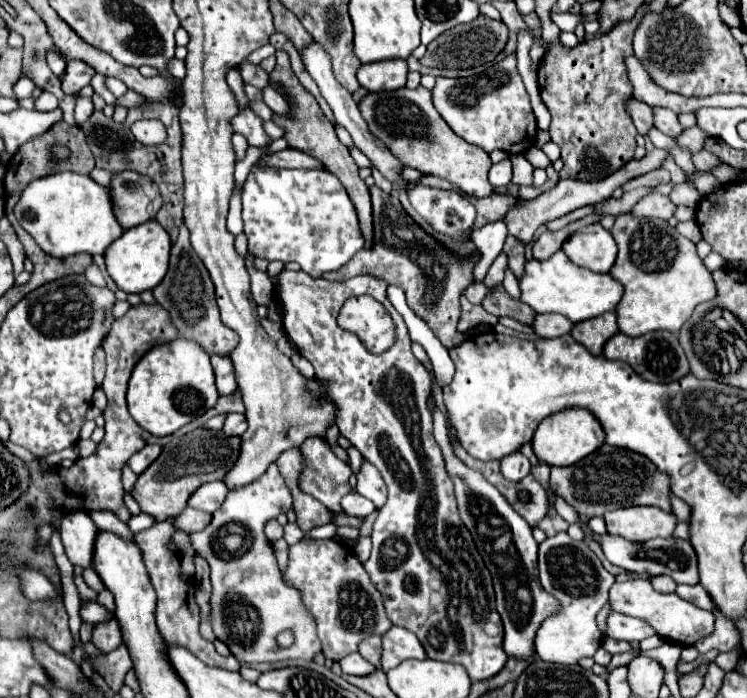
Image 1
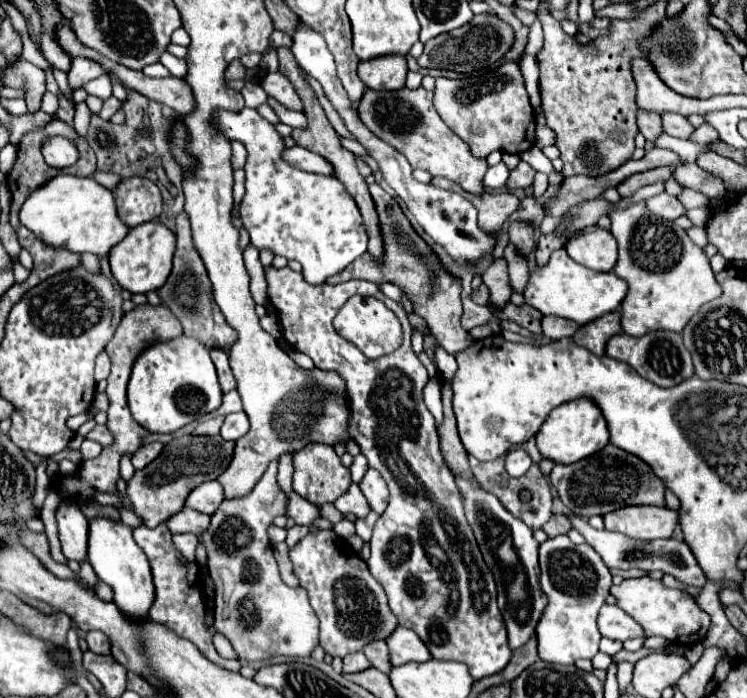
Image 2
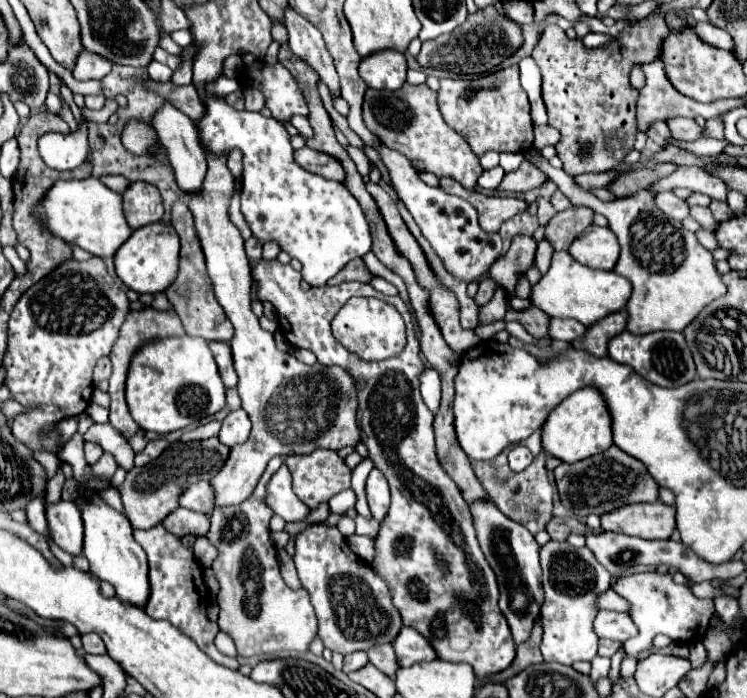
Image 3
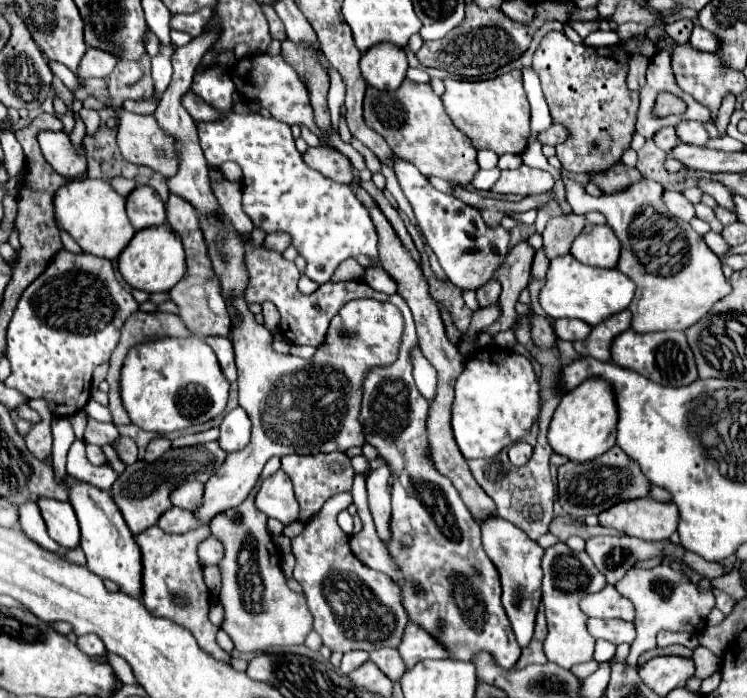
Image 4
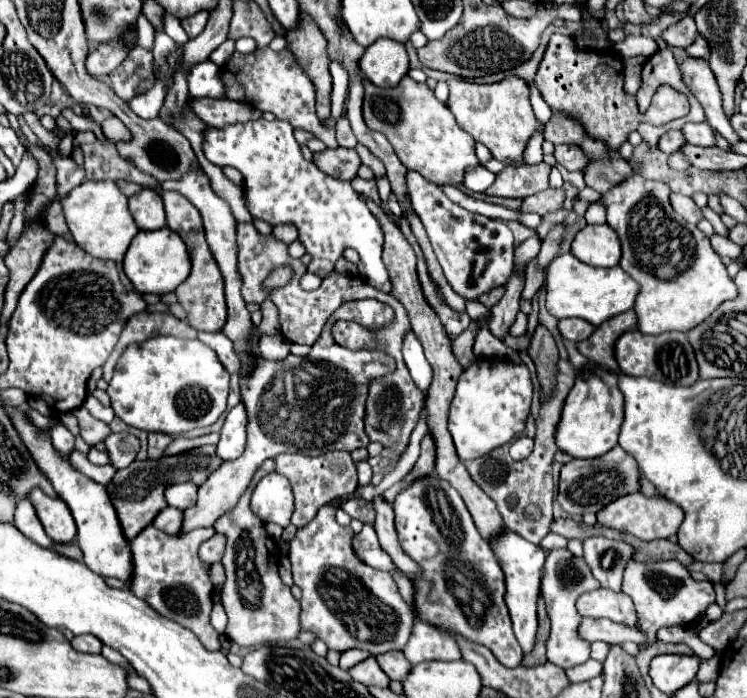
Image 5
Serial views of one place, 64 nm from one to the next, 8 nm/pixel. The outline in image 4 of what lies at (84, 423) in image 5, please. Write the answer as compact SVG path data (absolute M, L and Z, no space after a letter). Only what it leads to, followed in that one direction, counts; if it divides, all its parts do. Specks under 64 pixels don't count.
M88 420L88 426L86 426L86 432L84 432L84 442L90 442L90 444L98 444L98 446L112 446L116 448L116 440L120 438L116 426L112 422L108 424L102 424L102 422L96 422L96 420Z

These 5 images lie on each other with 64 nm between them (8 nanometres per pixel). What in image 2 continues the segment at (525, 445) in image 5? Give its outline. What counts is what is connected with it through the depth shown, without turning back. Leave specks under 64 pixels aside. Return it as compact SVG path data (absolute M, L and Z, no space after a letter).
M512 450L510 454L506 454L504 458L504 468L512 478L520 478L528 472L528 468L532 466L530 456L524 450Z

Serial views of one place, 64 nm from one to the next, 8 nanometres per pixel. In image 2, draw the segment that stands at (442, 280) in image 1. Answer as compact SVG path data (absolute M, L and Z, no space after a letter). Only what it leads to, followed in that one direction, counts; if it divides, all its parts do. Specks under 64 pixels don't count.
M370 184L368 188L370 188L370 194L376 204L378 218L380 218L384 256L380 260L376 260L370 254L362 254L348 268L344 268L336 276L330 276L326 282L336 284L336 282L348 282L352 278L364 278L364 280L372 280L378 284L390 282L390 284L400 286L408 294L414 312L428 322L428 328L434 334L434 338L440 342L440 346L450 354L460 352L460 348L466 348L474 340L472 336L468 336L466 330L460 328L460 316L462 316L462 302L460 302L462 282L460 282L460 278L456 278L448 270L444 270L438 254L432 250L432 246L428 246L418 236L418 232L412 228L412 224L404 216L396 198L386 194L378 184Z

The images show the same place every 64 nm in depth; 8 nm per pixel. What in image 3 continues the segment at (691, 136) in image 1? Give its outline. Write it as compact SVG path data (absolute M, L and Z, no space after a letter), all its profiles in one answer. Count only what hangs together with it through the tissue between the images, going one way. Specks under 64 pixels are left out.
M720 118L706 120L706 126L704 126L704 130L702 130L702 136L704 136L704 138L722 140L722 138L724 138L724 132L722 132L722 128L720 128Z

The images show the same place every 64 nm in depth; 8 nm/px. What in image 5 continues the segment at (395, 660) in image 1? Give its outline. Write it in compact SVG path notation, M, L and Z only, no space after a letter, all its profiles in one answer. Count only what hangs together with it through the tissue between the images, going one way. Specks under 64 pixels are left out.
M420 620L414 622L410 640L402 648L406 660L416 666L424 660L460 660L460 648L454 642L454 638L446 632L440 632L438 628L432 628L430 624L424 624Z

